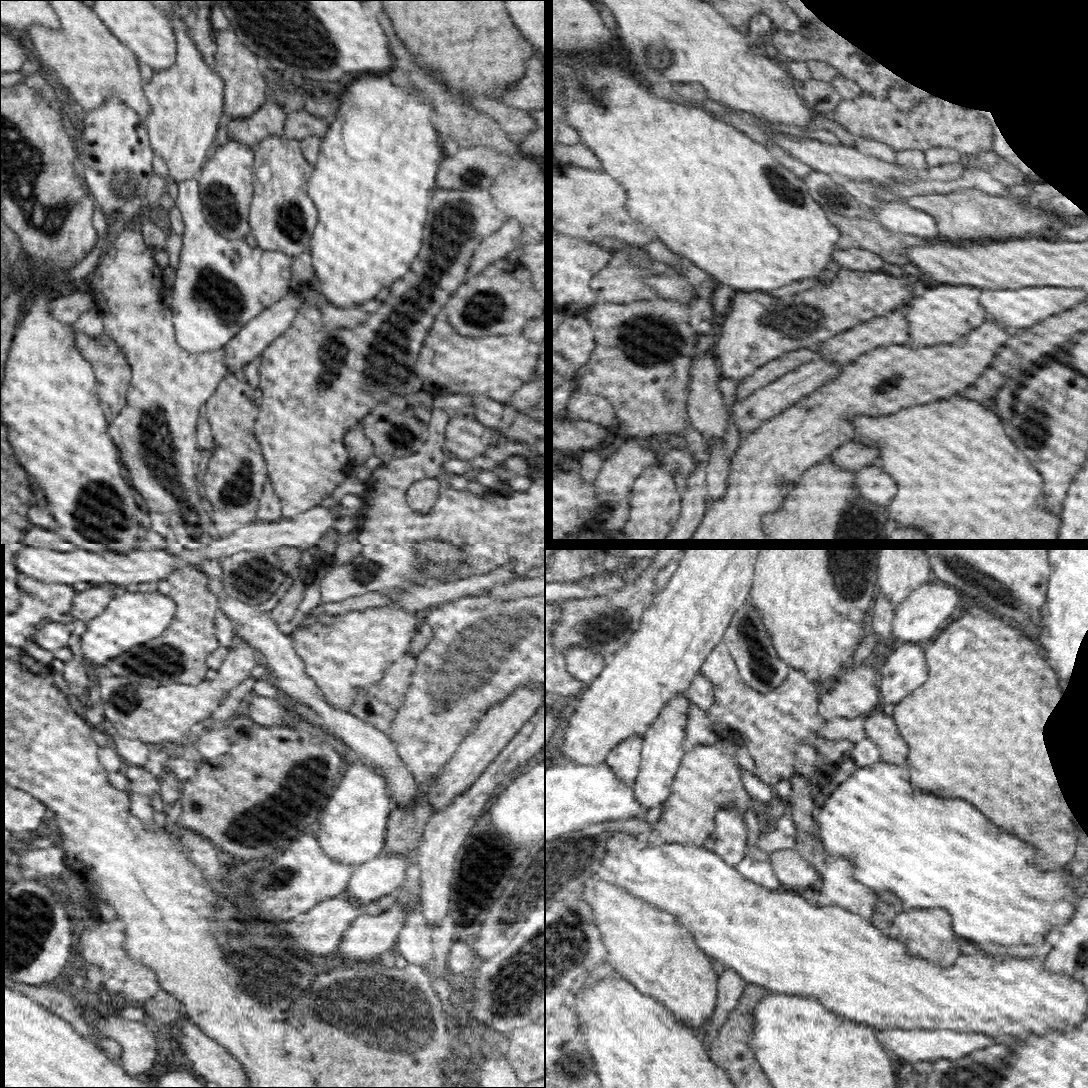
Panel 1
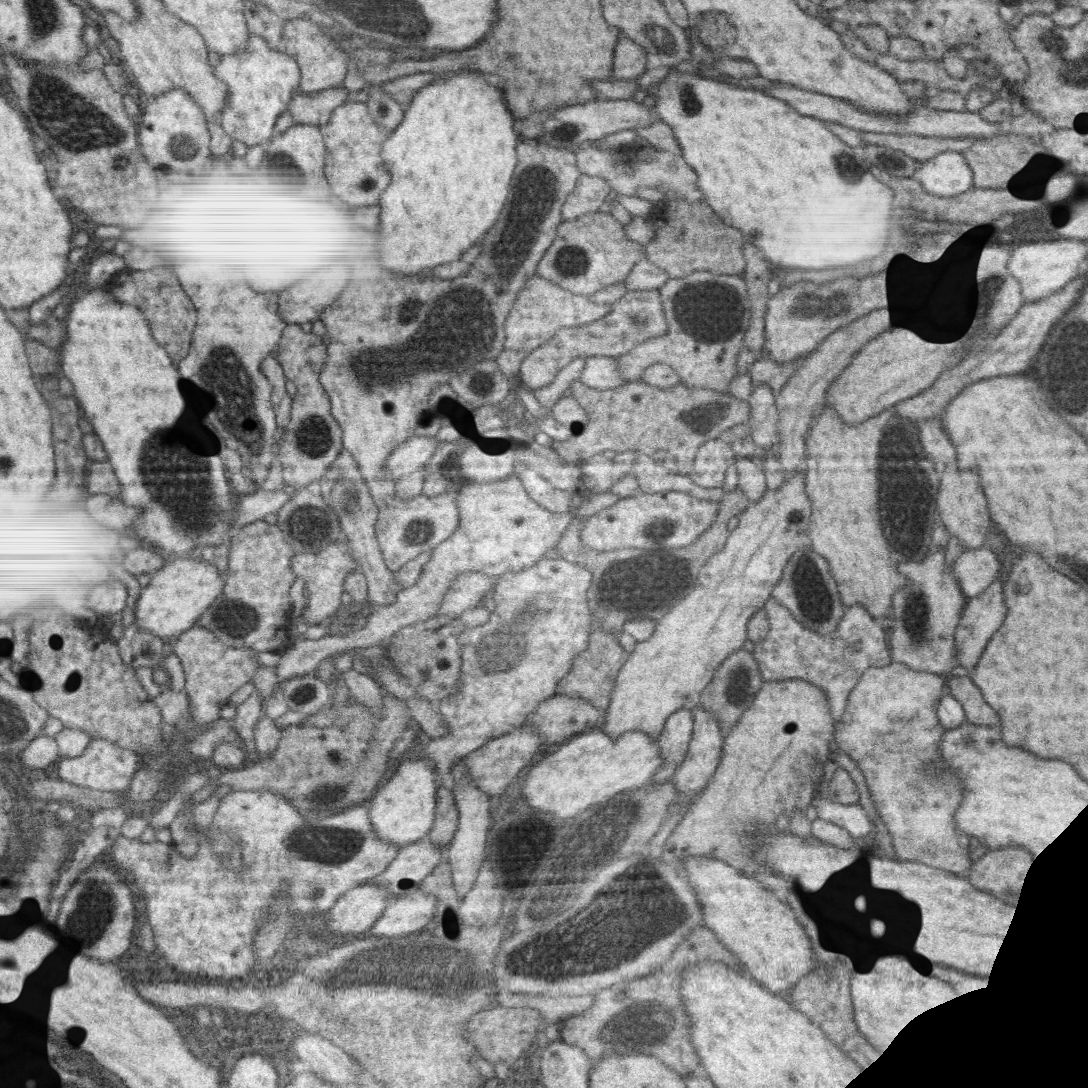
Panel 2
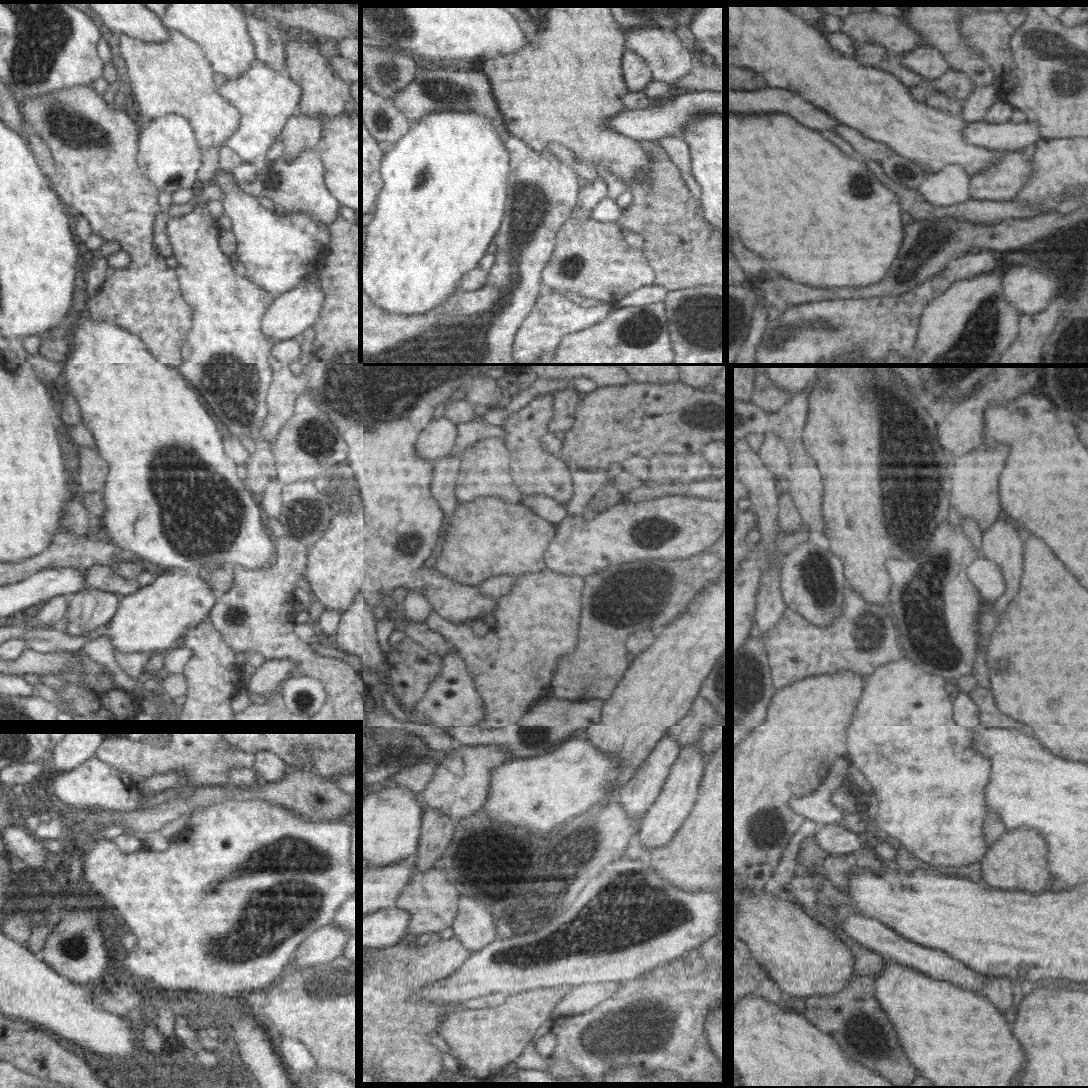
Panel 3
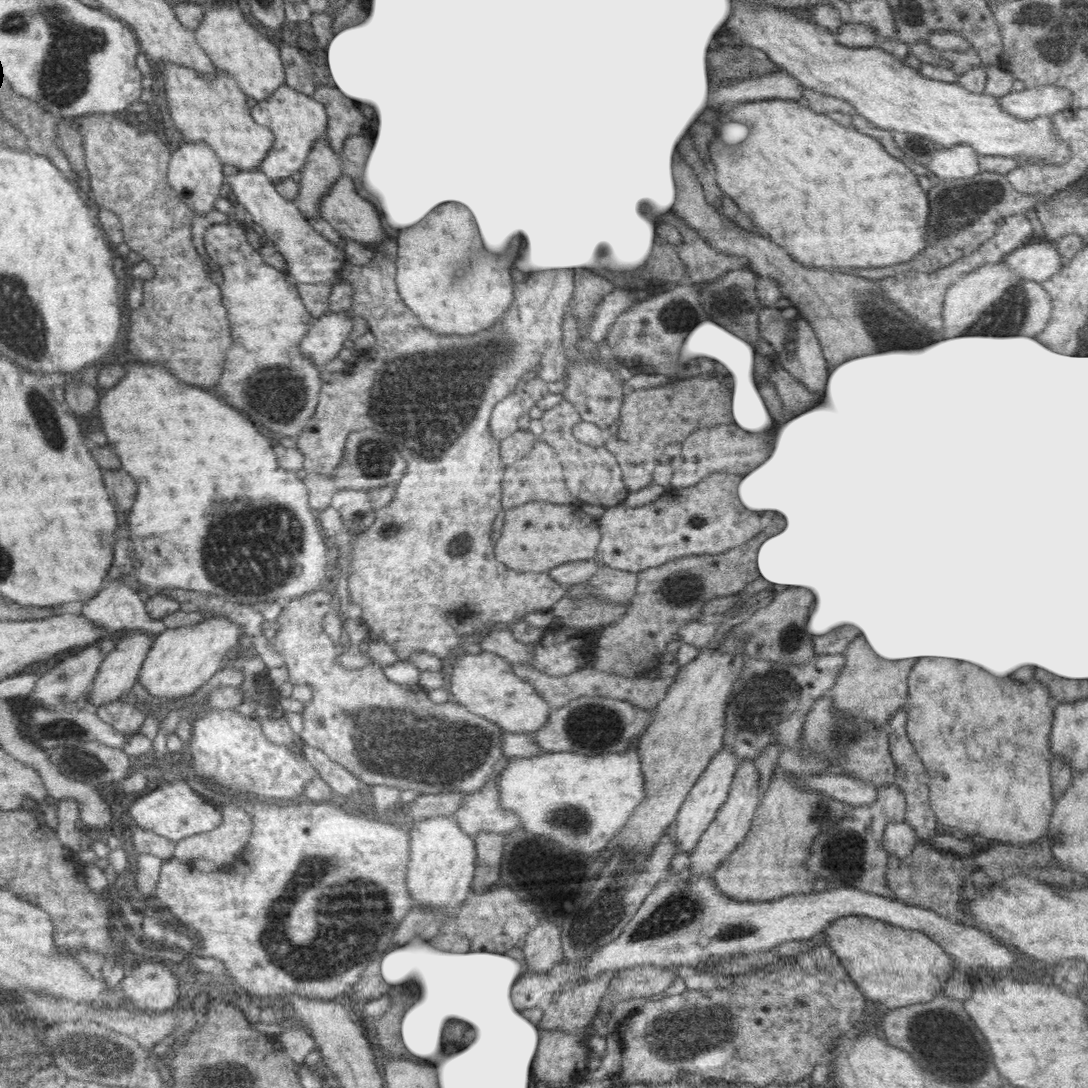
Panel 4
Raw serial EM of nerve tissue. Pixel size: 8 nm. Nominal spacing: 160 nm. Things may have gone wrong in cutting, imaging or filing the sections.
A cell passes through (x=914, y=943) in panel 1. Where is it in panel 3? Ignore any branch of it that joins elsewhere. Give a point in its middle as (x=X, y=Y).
(x=1018, y=862)

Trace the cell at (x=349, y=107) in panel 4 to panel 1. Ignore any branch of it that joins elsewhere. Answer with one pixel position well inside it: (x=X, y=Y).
(x=245, y=88)

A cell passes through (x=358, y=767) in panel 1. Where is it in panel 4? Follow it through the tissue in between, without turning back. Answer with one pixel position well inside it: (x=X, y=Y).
(x=440, y=878)

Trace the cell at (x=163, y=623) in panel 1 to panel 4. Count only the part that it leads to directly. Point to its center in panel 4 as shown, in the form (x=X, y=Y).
(x=181, y=661)

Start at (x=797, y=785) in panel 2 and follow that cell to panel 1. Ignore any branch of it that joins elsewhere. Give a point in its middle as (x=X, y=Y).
(x=705, y=782)

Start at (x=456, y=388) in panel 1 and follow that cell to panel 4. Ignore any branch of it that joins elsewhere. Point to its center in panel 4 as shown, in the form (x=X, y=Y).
(x=620, y=300)

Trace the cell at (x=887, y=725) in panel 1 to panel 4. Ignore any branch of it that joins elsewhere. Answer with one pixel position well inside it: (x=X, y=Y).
(x=1064, y=685)

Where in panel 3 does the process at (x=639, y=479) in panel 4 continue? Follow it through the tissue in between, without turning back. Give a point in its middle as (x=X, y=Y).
(x=612, y=423)

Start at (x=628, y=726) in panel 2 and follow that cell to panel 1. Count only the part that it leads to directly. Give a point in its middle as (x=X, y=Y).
(x=689, y=619)

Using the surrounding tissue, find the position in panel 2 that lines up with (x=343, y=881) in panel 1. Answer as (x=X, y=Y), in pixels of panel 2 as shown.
(x=405, y=839)

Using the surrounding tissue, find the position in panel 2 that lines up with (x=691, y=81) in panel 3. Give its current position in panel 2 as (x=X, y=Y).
(x=695, y=73)

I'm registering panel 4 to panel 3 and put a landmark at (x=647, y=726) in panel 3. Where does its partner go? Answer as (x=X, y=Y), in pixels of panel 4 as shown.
(x=712, y=711)

